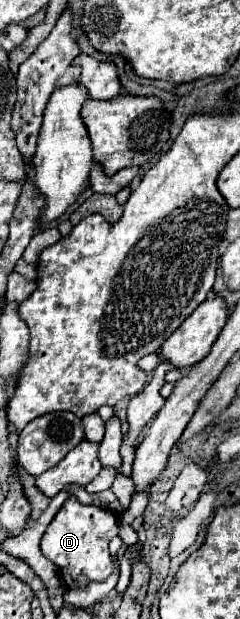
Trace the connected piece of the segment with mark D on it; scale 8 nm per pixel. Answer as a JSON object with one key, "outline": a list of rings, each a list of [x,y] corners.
{"outline":[[[69,497],[49,523],[41,539],[41,551],[57,565],[65,587],[81,589],[91,581],[105,581],[111,575],[113,565],[109,557],[109,541],[117,533],[119,515],[115,511],[97,505],[83,505],[77,497]]]}

